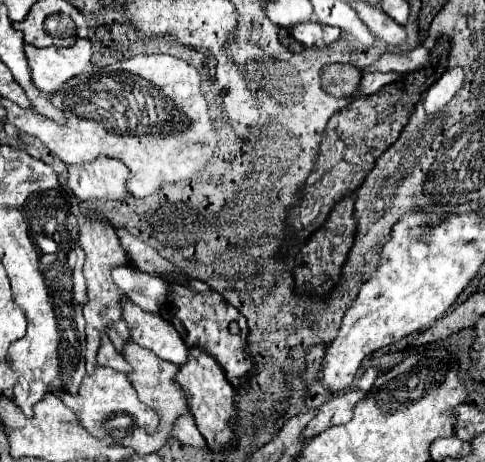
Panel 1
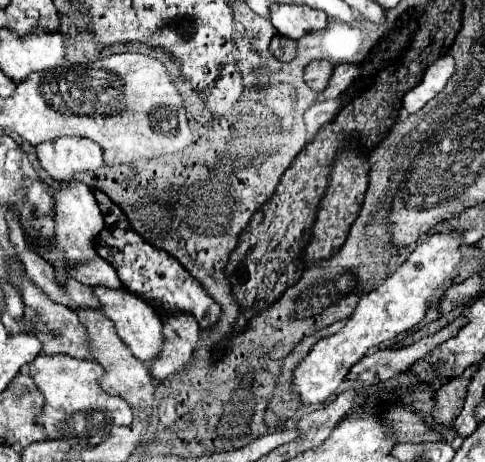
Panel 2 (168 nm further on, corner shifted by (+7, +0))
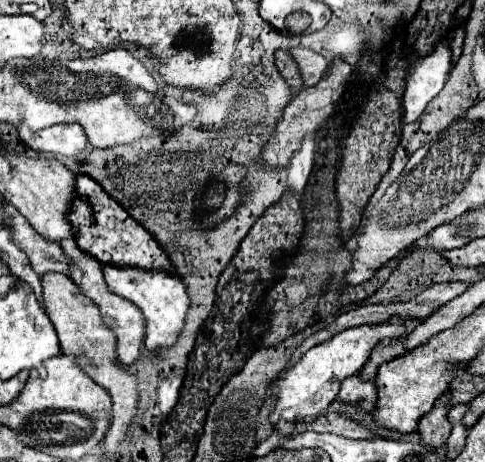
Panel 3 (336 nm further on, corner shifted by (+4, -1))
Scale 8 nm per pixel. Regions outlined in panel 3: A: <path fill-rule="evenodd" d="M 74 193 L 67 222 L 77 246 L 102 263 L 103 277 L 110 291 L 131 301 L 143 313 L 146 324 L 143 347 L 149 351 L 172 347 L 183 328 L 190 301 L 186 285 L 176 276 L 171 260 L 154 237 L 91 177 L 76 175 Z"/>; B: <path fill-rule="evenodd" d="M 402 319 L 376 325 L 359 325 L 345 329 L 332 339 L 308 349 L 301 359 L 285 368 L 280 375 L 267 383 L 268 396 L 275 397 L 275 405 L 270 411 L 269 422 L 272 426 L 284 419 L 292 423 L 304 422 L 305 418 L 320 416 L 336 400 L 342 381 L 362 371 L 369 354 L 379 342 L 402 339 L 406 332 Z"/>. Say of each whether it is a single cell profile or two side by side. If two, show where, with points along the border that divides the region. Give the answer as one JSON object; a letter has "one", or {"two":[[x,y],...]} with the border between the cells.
{"A":{"two":[[102,264],[133,265],[149,270],[166,270],[175,275]]},"B":"one"}

